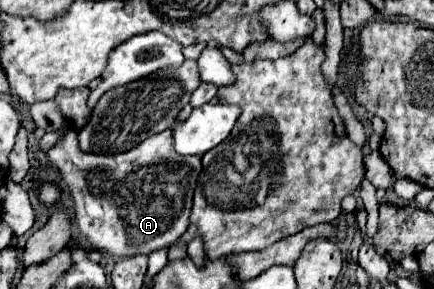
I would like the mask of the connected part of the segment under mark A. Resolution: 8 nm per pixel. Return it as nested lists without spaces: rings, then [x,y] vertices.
[[[64,130],[62,140],[52,146],[50,162],[60,170],[68,192],[74,202],[76,222],[80,236],[84,236],[98,252],[116,258],[128,258],[136,254],[150,254],[160,248],[174,244],[188,228],[192,194],[196,188],[198,174],[202,170],[200,156],[182,156],[172,148],[170,130],[146,138],[134,150],[116,156],[96,156],[84,154],[78,148],[78,138],[74,130]]]

